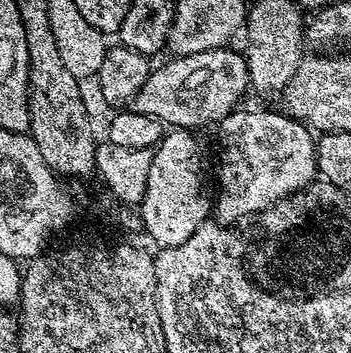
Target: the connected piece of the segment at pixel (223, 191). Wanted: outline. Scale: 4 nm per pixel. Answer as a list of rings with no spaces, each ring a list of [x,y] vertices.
[[[230,112],[219,121],[219,157],[215,160],[215,184],[219,187],[219,197],[214,197],[213,212],[224,225],[231,226],[234,220],[243,220],[246,216],[262,213],[264,208],[275,204],[281,198],[291,196],[301,188],[307,187],[316,179],[315,144],[312,133],[306,124],[292,120],[290,116],[279,112]]]

